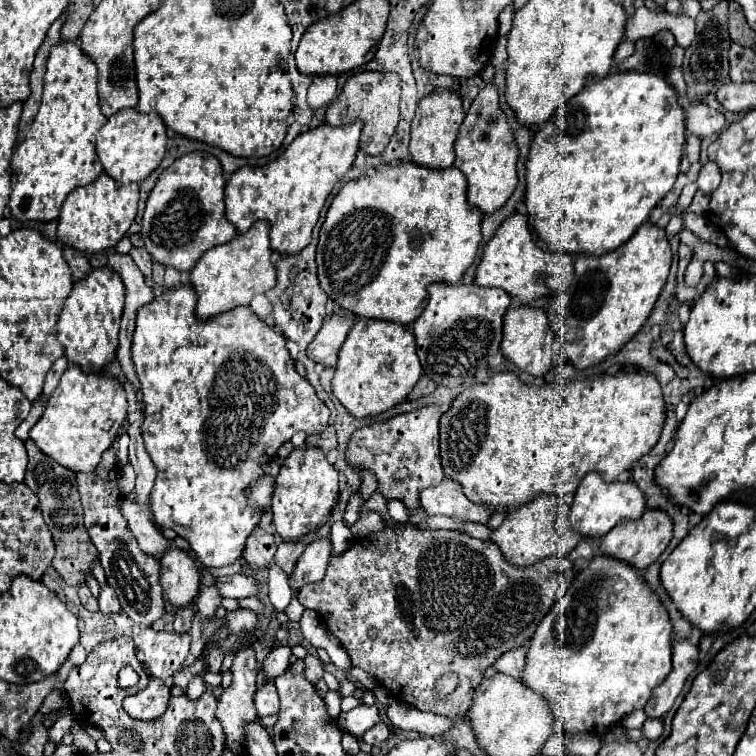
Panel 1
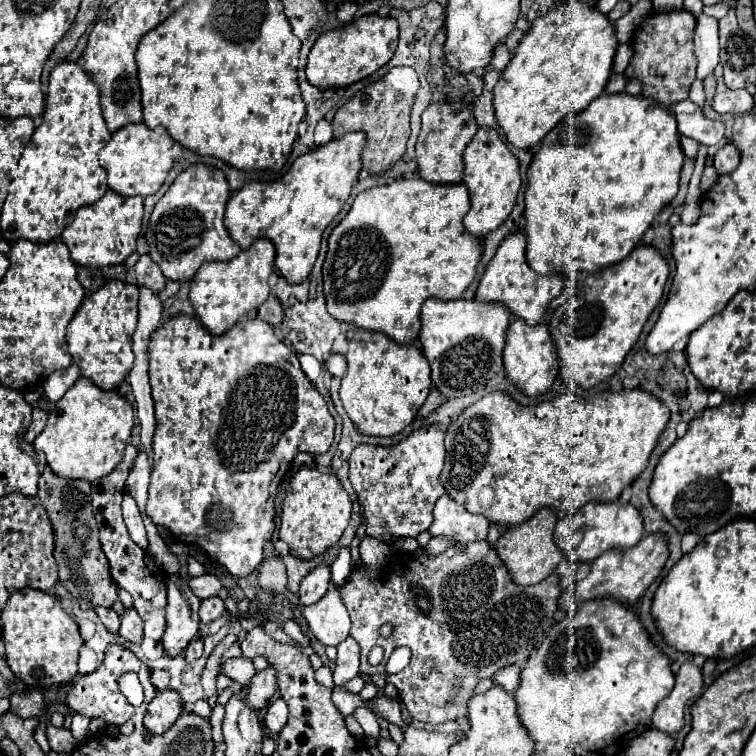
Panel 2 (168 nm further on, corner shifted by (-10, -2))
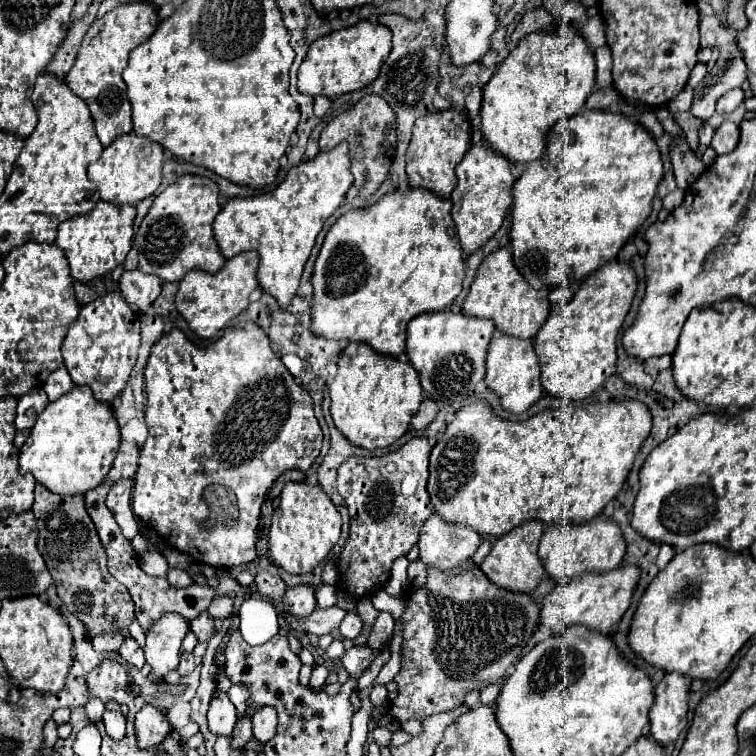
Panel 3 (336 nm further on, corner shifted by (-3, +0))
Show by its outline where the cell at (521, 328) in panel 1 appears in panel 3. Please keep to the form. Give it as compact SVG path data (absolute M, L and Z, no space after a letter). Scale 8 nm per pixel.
M495 332L489 352L487 352L487 374L485 374L485 384L501 398L501 404L505 410L513 414L525 412L533 402L539 400L543 394L541 382L539 382L541 366L537 362L533 342L525 342L523 338L509 338L507 334Z

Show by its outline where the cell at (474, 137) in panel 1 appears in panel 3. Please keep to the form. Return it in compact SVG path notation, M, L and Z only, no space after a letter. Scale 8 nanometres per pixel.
M485 142L473 144L463 160L455 168L457 172L457 188L451 192L451 216L457 226L457 236L461 250L465 256L473 254L477 248L481 248L503 224L505 212L511 206L511 188L515 184L513 174L509 172L509 160L499 156L495 150L491 150Z

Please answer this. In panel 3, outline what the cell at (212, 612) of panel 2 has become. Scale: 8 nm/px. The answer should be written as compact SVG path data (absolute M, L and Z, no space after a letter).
M207 610L205 614L201 614L201 618L193 618L193 622L189 622L189 628L195 632L195 636L197 636L199 642L207 640L207 638L213 634L213 630L215 630L213 620L215 620L215 618L213 618L213 616L209 614L209 610Z

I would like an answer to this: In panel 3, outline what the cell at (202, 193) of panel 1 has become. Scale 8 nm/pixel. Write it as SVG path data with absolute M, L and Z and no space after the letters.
M183 174L169 188L165 188L151 204L149 214L143 218L135 234L135 248L139 250L139 268L153 274L163 282L179 282L189 270L201 268L217 272L223 268L225 258L213 236L213 220L219 212L219 186L205 176Z

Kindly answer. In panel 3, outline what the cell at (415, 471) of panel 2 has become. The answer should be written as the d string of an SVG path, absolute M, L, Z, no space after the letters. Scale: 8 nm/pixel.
M417 436L385 456L351 456L339 466L337 490L351 516L349 544L343 546L339 560L339 582L355 598L371 598L381 590L389 578L393 560L405 556L419 540L419 530L433 512L427 494L429 454L429 438Z

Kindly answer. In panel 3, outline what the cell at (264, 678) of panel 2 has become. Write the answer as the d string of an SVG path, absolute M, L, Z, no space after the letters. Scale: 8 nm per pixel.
M245 712L241 718L237 718L235 730L233 730L233 746L243 748L251 736L253 736L251 734L251 716L249 716L249 712Z

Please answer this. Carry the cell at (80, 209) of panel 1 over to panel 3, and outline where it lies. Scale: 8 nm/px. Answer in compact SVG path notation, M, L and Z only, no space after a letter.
M97 202L97 206L83 216L73 216L65 222L61 222L57 230L55 244L65 252L71 276L79 282L87 282L91 278L103 276L111 272L115 266L125 262L125 256L131 248L133 238L133 218L135 208L133 206L113 206L113 202Z

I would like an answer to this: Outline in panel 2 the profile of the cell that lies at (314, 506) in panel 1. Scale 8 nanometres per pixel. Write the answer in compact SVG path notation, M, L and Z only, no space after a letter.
M302 466L290 480L290 488L290 496L286 496L282 504L280 540L284 540L290 552L300 560L312 560L314 556L322 556L340 540L350 522L352 502L344 492L340 480L336 480L332 472L320 472L318 468Z

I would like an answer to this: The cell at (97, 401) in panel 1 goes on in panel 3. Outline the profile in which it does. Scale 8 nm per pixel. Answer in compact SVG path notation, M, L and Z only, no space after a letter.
M75 386L73 390L69 390L69 394L63 394L57 402L51 402L37 416L27 442L21 446L19 470L21 474L31 472L37 482L41 482L43 486L47 486L57 494L85 494L87 490L103 482L113 464L119 444L121 444L121 432L113 406L109 402L97 402L87 386Z

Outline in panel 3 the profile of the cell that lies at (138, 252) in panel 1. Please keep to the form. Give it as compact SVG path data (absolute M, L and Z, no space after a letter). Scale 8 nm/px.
M135 268L135 270L123 272L123 276L119 280L119 290L121 290L125 302L137 314L143 314L149 310L153 300L159 296L161 280L157 276L145 274L139 268Z

